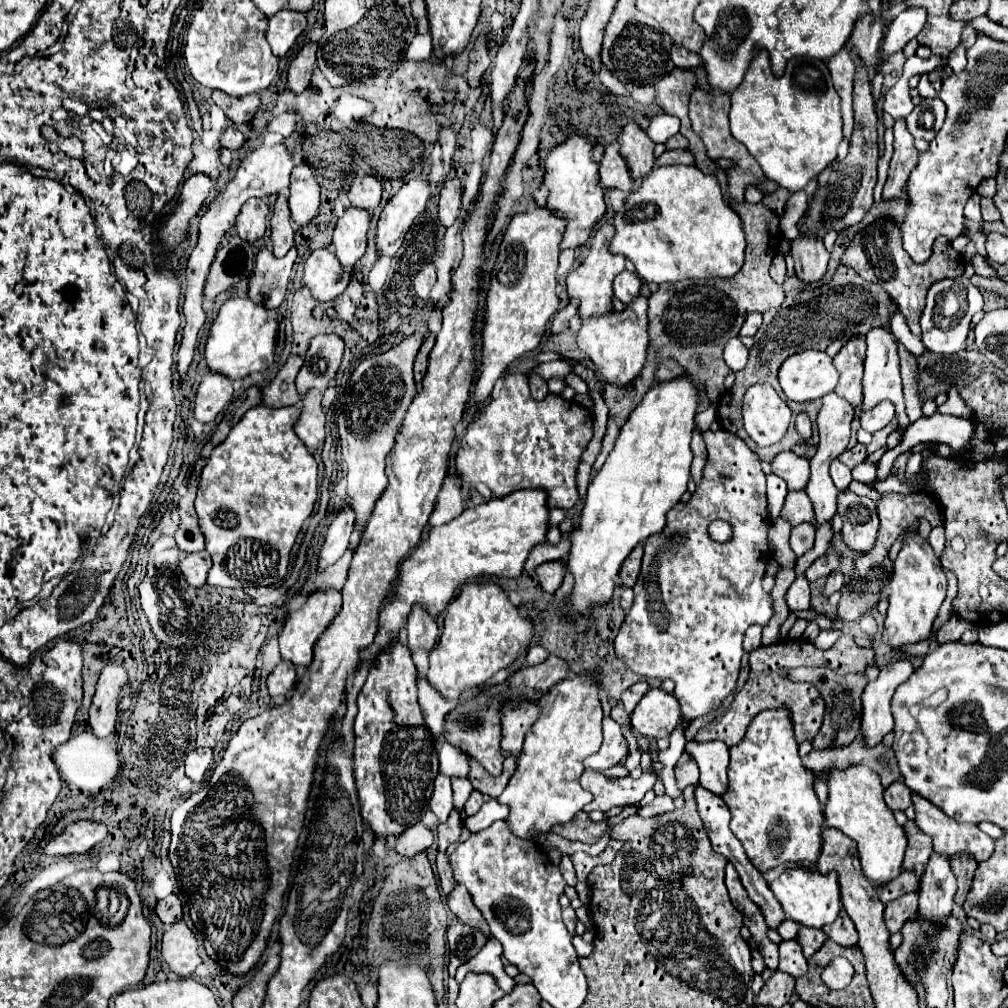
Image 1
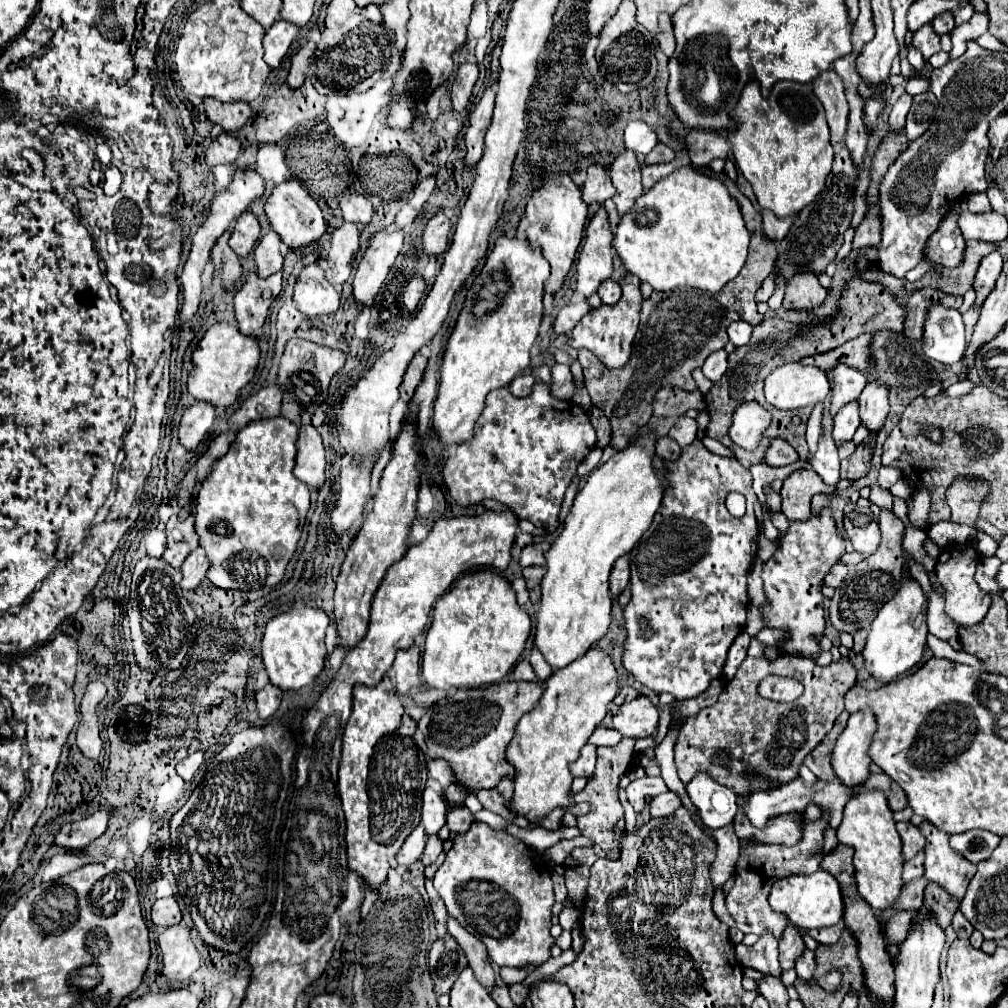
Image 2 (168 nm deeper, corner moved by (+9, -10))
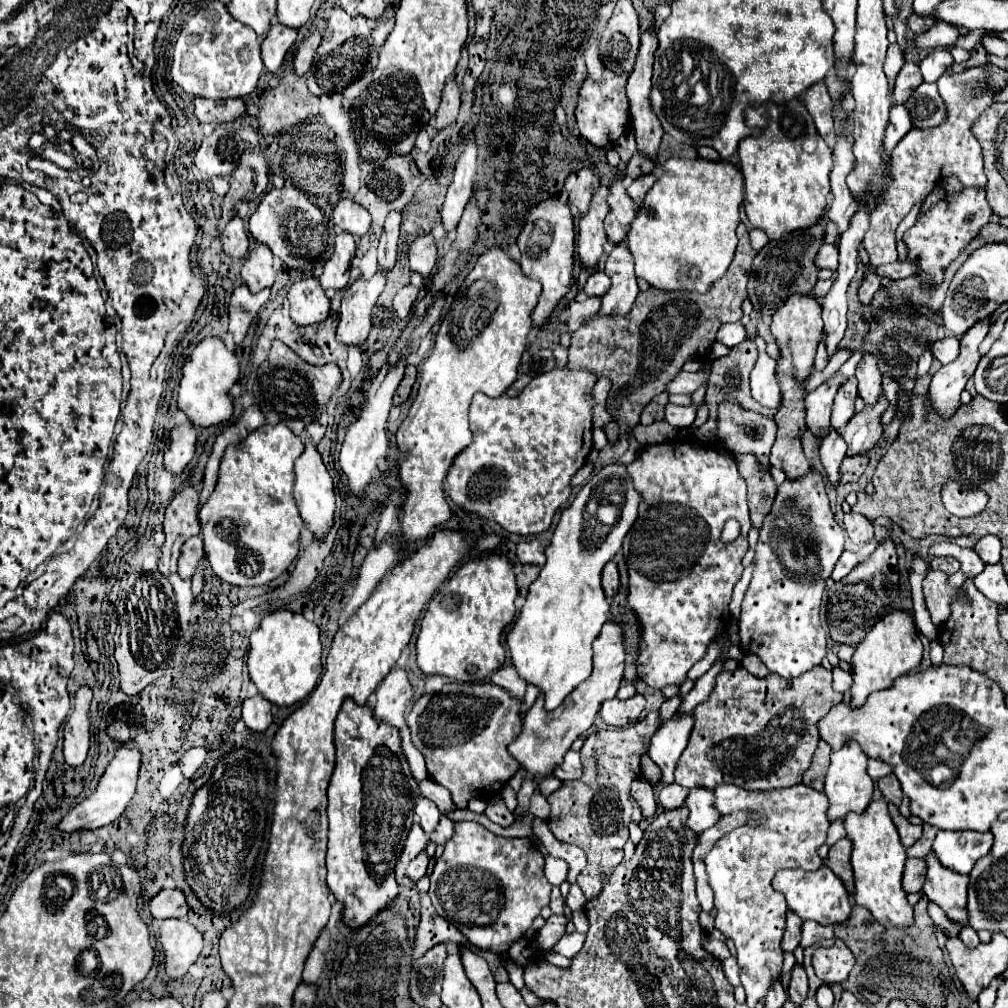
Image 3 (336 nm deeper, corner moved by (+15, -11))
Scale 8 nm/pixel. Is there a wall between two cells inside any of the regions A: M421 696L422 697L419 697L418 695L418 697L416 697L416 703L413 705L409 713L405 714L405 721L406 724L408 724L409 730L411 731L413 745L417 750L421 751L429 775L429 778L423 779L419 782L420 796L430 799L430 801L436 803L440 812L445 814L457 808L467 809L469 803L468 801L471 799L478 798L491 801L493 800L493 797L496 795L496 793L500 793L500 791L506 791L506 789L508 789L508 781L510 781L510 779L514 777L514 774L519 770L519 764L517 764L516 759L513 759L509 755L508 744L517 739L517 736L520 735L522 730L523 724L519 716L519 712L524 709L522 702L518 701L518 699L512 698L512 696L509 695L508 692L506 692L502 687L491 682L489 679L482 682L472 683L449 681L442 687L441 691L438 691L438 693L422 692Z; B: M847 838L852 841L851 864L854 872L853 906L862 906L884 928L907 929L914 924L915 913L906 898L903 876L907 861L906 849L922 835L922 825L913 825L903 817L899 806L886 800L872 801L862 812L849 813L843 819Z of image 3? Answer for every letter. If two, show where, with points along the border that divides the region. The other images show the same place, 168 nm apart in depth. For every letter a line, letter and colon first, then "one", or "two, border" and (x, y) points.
A: two, border (429, 778), (432, 778), (445, 788), (457, 807)
B: two, border (888, 802), (888, 812), (895, 824), (899, 839), (907, 847)

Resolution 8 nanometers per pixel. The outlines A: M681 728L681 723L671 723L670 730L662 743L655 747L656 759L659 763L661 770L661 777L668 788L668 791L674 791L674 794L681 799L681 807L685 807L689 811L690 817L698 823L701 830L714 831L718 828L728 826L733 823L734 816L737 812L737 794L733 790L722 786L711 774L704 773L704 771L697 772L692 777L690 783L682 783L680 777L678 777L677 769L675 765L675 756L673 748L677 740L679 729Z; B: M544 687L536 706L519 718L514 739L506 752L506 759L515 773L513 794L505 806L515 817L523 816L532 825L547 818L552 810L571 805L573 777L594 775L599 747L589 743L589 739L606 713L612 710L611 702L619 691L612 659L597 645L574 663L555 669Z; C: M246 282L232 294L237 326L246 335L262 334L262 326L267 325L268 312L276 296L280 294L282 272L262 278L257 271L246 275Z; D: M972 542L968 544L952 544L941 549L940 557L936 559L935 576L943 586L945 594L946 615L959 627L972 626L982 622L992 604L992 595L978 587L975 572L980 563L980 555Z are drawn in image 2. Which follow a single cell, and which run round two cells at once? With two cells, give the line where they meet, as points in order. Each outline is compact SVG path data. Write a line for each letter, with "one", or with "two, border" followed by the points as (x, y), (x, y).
A: two, border (686, 784), (685, 790), (689, 800), (708, 830)
B: two, border (588, 743), (581, 748), (578, 757), (569, 766), (569, 772), (572, 777)
C: one
D: one

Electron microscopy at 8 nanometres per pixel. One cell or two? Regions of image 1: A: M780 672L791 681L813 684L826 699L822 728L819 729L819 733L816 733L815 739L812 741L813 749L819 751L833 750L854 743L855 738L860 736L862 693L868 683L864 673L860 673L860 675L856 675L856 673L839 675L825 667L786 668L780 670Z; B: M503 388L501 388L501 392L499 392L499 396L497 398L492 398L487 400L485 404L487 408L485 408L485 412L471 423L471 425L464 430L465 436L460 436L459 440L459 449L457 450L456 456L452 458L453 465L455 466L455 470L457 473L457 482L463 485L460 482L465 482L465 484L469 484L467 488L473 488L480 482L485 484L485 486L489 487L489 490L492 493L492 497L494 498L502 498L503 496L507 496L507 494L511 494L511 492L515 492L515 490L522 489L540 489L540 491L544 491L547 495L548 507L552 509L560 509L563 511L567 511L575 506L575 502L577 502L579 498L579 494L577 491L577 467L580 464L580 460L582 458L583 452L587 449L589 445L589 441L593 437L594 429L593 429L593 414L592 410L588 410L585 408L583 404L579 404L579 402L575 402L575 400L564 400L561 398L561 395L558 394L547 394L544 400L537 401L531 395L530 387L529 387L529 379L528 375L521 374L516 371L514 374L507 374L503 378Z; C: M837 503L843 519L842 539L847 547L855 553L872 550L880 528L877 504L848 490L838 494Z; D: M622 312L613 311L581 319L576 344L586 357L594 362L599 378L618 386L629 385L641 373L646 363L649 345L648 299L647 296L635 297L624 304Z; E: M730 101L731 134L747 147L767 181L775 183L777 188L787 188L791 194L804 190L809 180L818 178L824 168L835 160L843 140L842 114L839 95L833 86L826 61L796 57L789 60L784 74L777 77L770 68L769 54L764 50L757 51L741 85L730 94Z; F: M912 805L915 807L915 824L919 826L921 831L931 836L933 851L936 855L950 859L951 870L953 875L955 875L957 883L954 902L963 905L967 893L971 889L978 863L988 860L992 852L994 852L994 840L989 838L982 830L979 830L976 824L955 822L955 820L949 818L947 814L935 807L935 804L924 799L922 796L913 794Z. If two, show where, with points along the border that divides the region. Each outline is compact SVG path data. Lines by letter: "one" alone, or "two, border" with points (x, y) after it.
A: one
B: one
C: one
D: one
E: one
F: two, border (950, 859), (956, 854), (969, 854), (977, 863)

